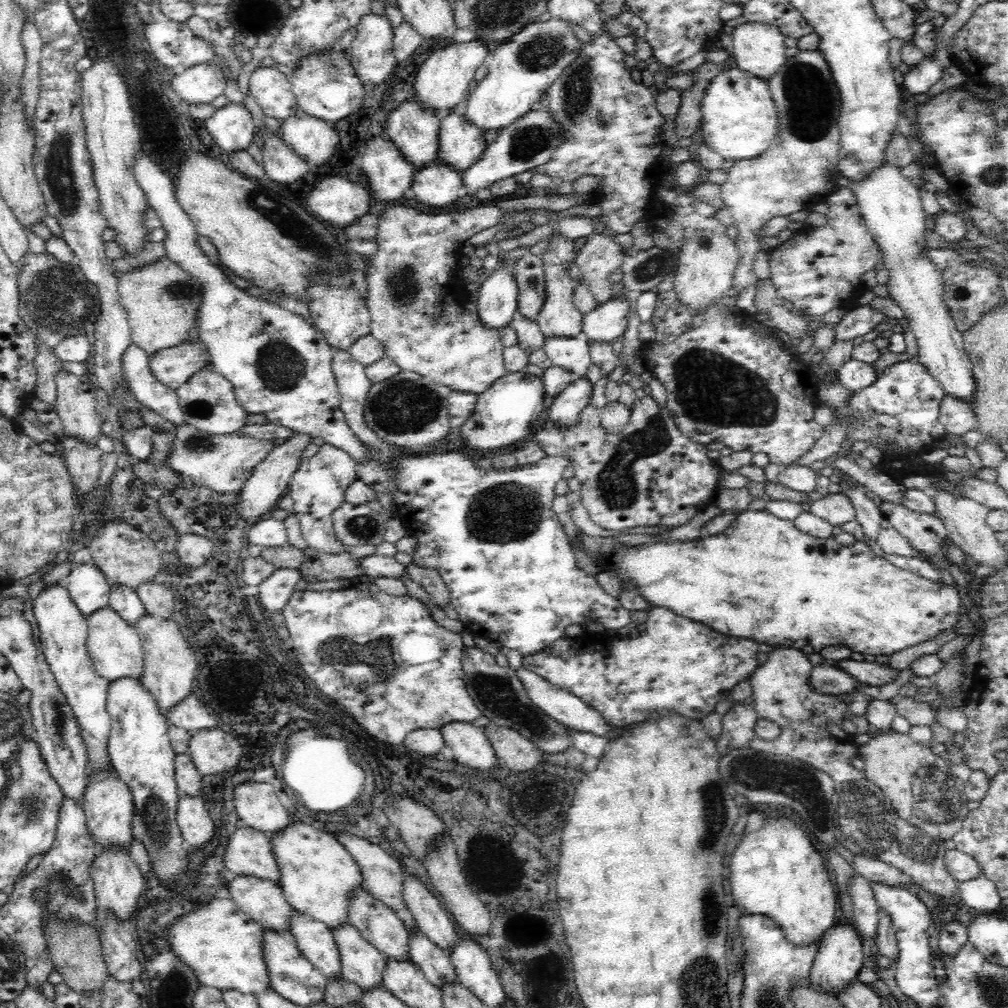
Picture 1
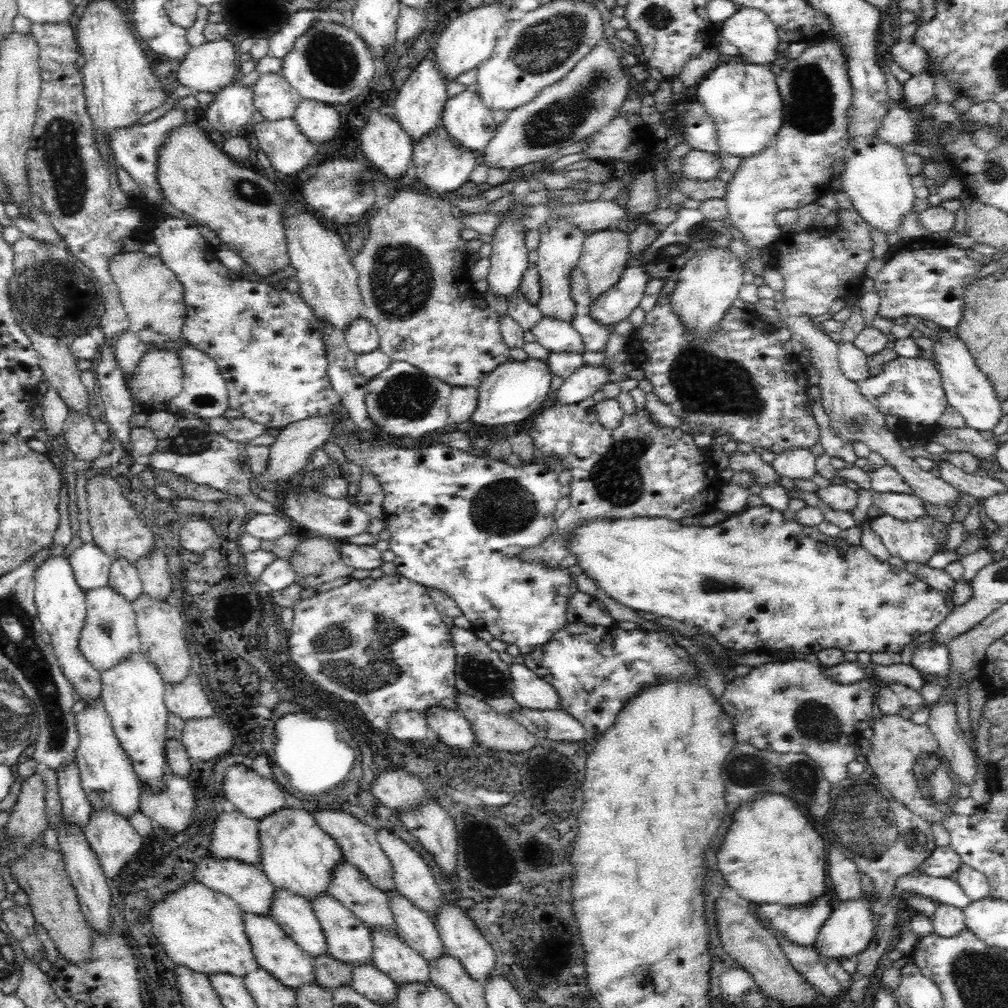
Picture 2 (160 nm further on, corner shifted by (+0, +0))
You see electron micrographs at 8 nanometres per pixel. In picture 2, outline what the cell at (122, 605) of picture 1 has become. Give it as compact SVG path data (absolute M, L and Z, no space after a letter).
M116 557L112 561L107 582L116 593L124 596L126 601L135 601L142 592L142 583L138 574L137 565L132 565L124 557Z

